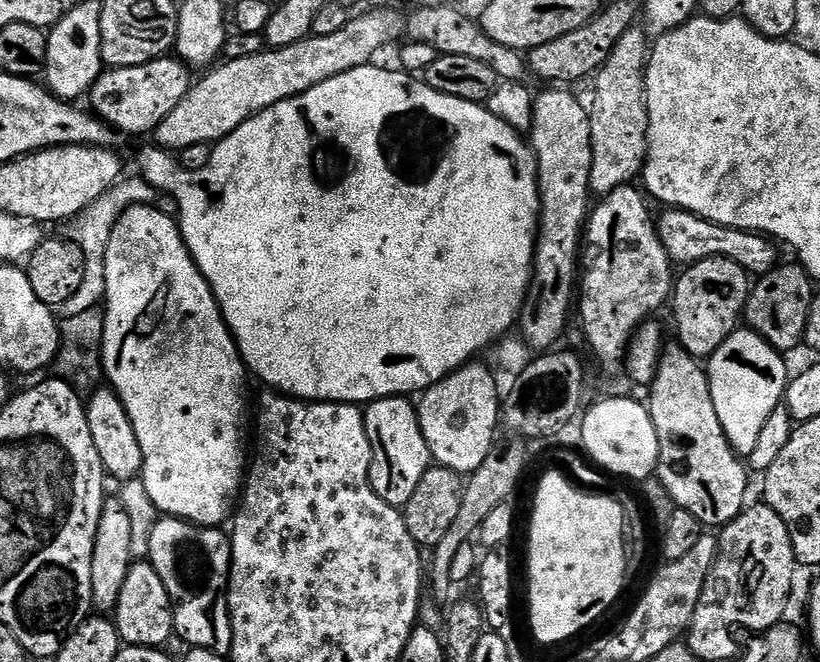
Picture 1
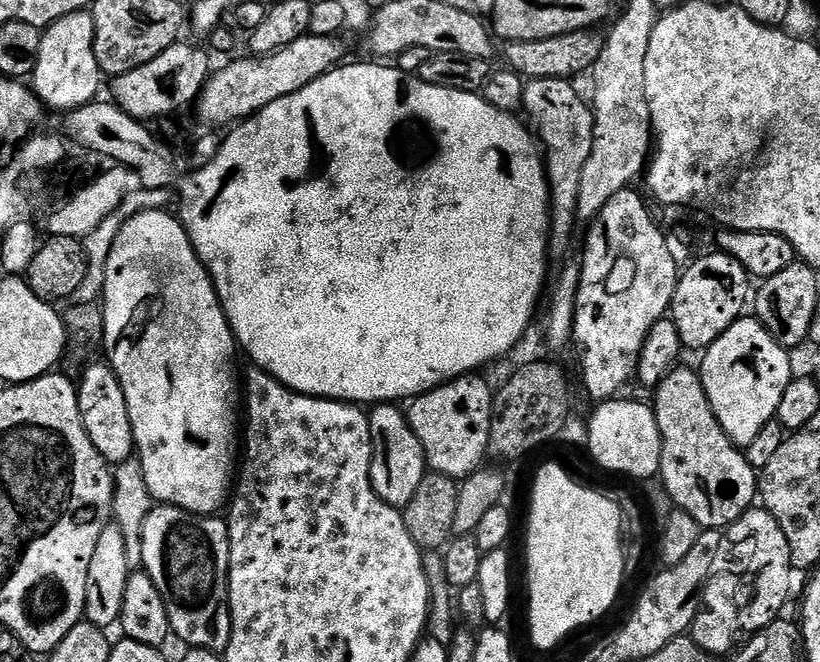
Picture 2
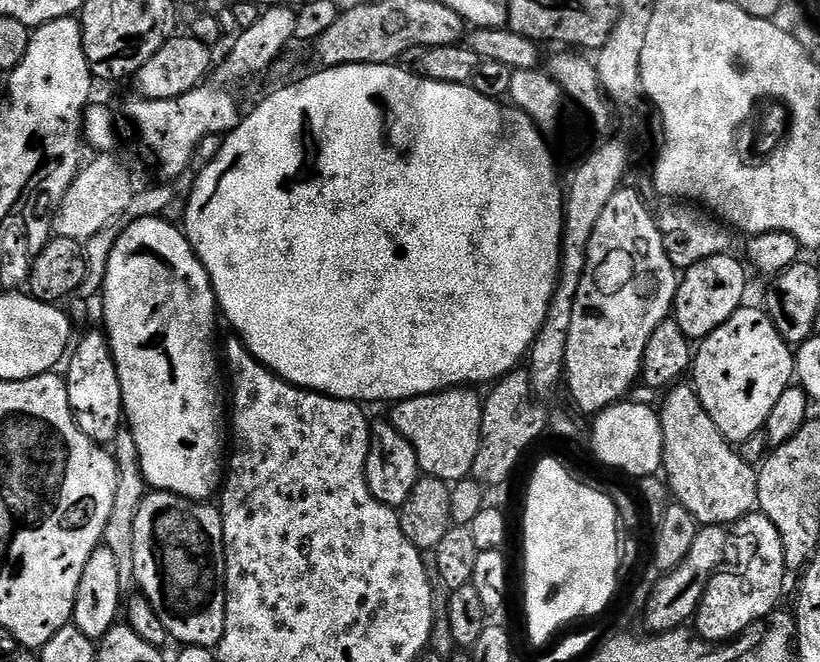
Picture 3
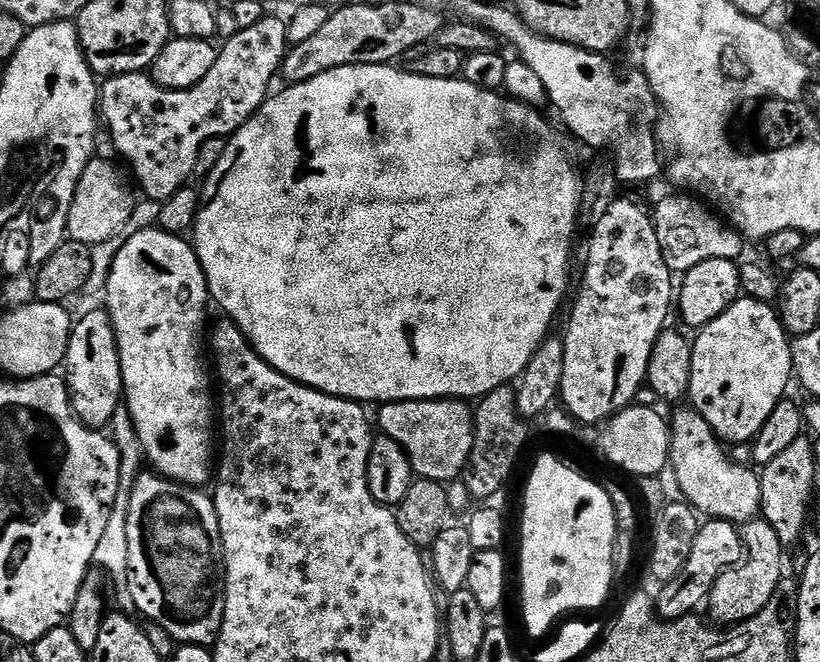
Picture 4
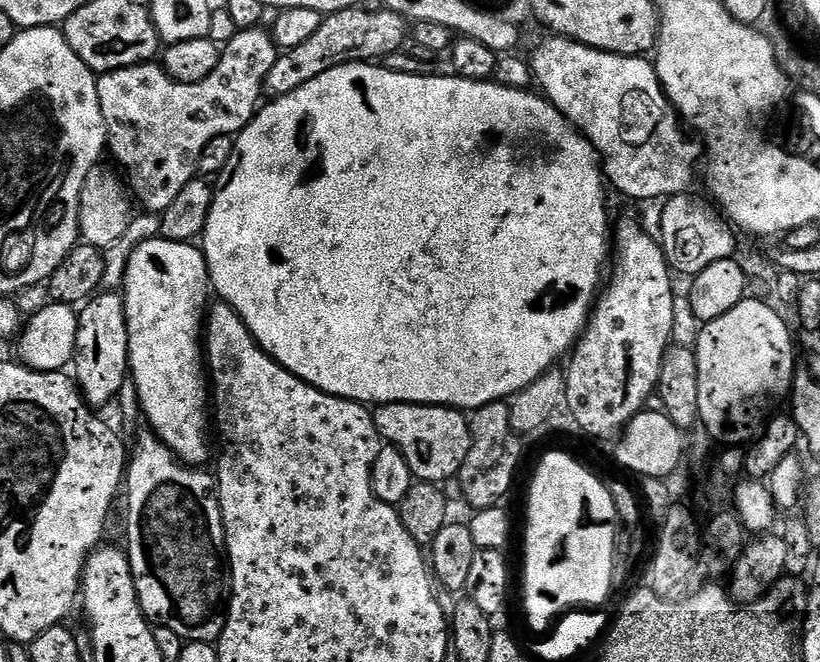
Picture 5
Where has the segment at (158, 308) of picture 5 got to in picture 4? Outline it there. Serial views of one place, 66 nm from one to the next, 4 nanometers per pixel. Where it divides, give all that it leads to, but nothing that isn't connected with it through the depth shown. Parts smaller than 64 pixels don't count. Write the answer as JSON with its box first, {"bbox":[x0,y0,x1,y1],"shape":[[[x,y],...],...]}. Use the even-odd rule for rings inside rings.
{"bbox":[106,226,214,486],"shape":[[[153,226],[150,228],[144,228],[141,232],[132,232],[129,235],[129,240],[126,239],[121,243],[118,254],[114,258],[114,266],[112,267],[112,273],[108,279],[108,287],[106,289],[106,297],[108,296],[108,305],[106,305],[106,311],[108,317],[112,320],[112,325],[116,331],[116,341],[118,342],[118,350],[120,351],[120,365],[122,366],[122,378],[124,379],[124,399],[123,403],[126,405],[130,412],[130,418],[133,419],[133,424],[136,427],[138,438],[141,440],[141,446],[146,453],[146,460],[149,465],[159,475],[165,476],[167,480],[175,480],[178,484],[186,484],[189,486],[204,486],[204,483],[211,481],[214,476],[214,452],[212,456],[212,424],[214,428],[214,380],[210,375],[209,369],[208,372],[204,369],[204,352],[206,356],[206,328],[204,332],[204,323],[208,320],[208,304],[210,308],[210,297],[208,294],[208,279],[204,277],[204,271],[200,265],[200,259],[196,256],[195,247],[184,236],[173,236],[170,232],[162,232],[159,227]]]}

